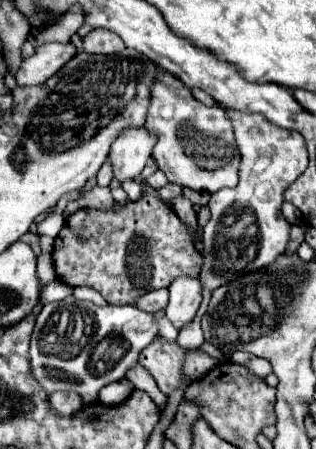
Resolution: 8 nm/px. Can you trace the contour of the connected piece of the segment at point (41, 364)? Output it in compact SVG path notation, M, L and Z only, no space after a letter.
M74 297L48 303L36 317L32 333L32 373L48 393L76 391L84 403L94 403L104 385L126 377L126 371L136 365L140 351L154 341L156 333L152 313L142 313L136 307L96 307Z

